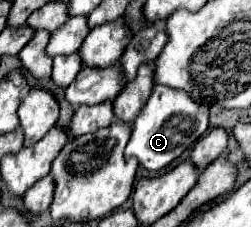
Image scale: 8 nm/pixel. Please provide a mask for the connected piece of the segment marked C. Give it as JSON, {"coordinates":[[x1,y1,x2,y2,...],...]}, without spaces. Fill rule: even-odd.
{"coordinates":[[153,87,147,105,141,109,133,121,131,139,125,147,125,159,135,157,147,171,161,171,173,163,187,147,191,147,209,127,207,113,199,113,199,105,189,99,183,91,173,91,169,87]]}

